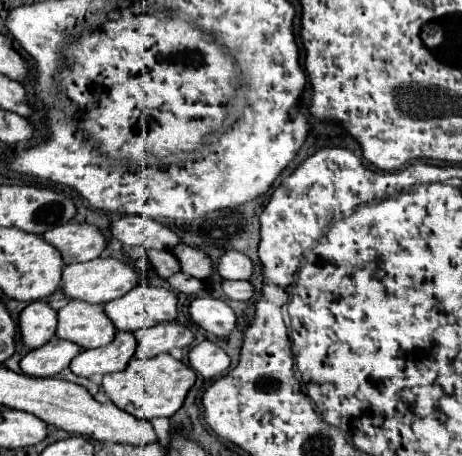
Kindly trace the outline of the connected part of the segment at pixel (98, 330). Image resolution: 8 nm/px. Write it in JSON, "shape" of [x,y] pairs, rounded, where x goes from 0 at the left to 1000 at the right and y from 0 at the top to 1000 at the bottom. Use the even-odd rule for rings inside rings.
{"shape":[[[152,658],[126,680],[121,737],[173,754],[182,768],[229,759],[247,746],[251,719],[225,684],[221,667]]]}

